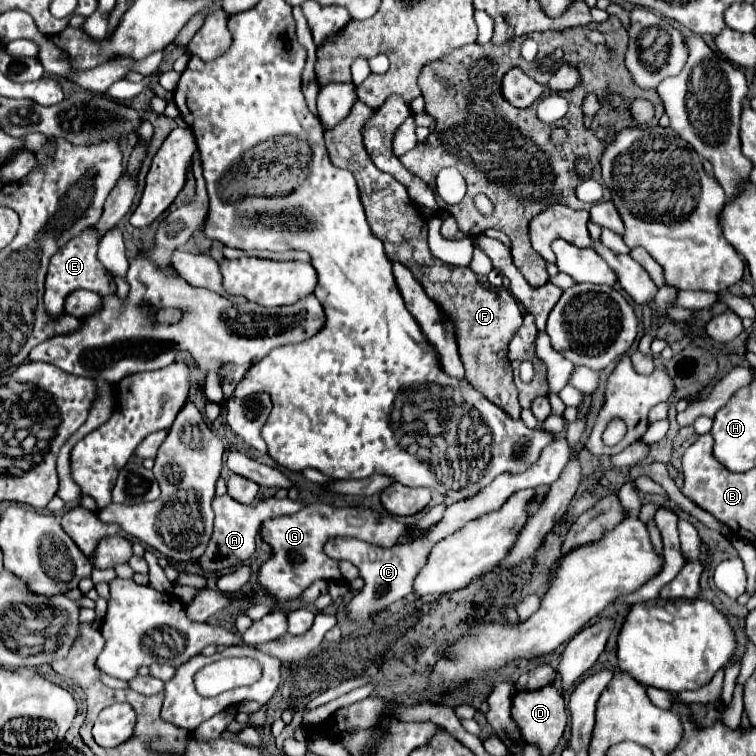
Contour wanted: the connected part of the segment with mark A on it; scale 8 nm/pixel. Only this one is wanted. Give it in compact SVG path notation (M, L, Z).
M223 494L223 496L215 496L213 498L213 512L215 512L215 530L213 536L207 544L205 554L195 562L197 566L203 568L203 572L207 574L217 574L221 570L227 568L235 568L243 562L247 562L253 556L256 550L255 538L259 533L259 526L263 520L271 518L271 516L285 516L285 514L295 514L303 508L301 502L293 502L289 498L285 500L277 500L277 498L267 498L257 502L253 508L241 502L235 502L231 496Z

